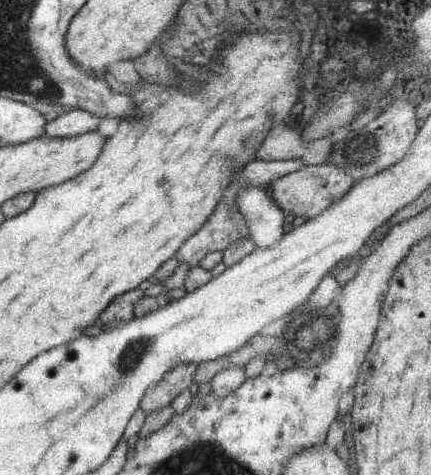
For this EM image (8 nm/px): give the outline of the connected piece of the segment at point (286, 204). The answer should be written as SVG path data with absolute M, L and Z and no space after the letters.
M323 162L318 165L304 165L295 172L271 181L263 189L285 214L305 216L306 219L309 219L315 218L332 202L337 202L342 197L342 194L351 189L356 182L357 180L349 178L349 175L345 174L343 170Z

